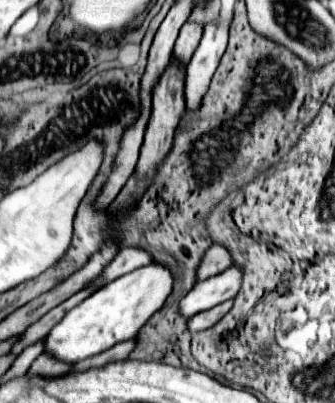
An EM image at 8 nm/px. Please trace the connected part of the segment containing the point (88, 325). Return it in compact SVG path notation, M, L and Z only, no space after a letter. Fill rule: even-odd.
M151 263L133 273L115 279L113 283L101 287L83 303L67 311L67 315L47 333L43 339L47 355L63 363L79 363L91 355L99 355L111 349L115 343L129 341L145 325L145 321L165 303L165 297L171 293L173 277L167 267Z

